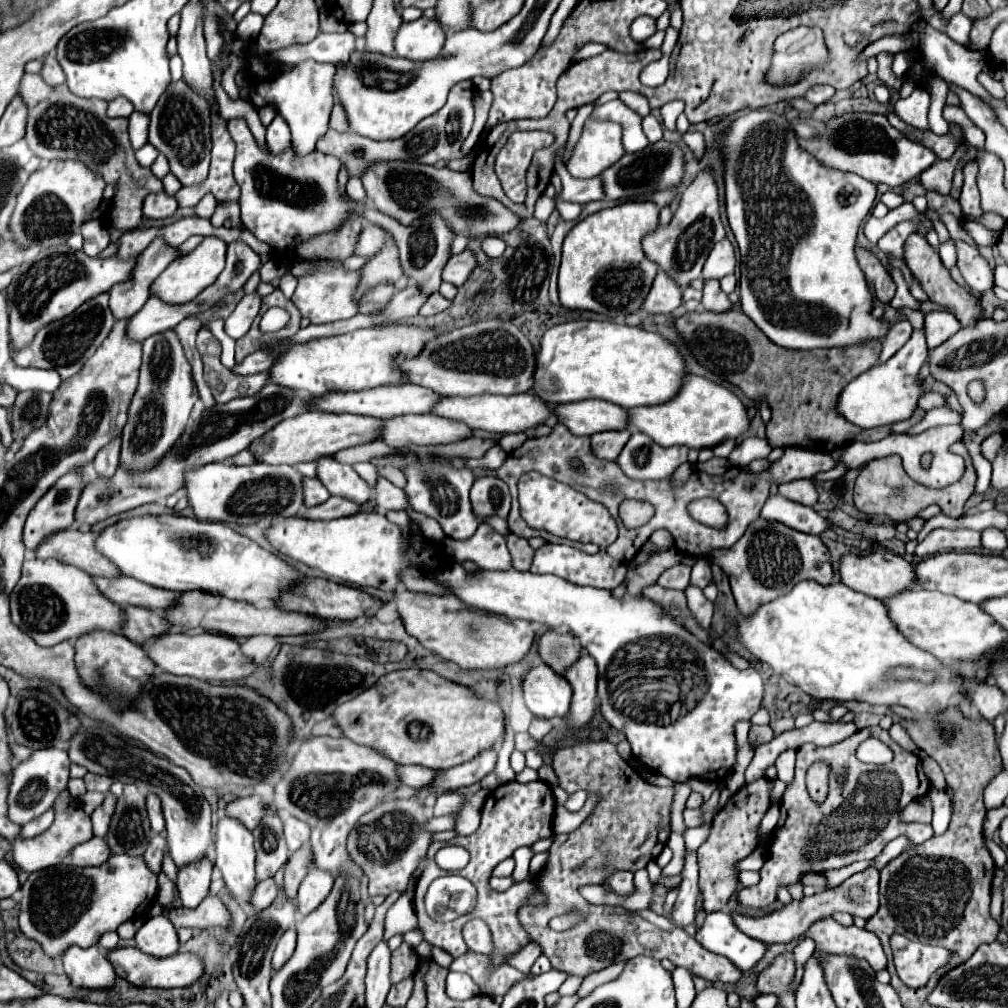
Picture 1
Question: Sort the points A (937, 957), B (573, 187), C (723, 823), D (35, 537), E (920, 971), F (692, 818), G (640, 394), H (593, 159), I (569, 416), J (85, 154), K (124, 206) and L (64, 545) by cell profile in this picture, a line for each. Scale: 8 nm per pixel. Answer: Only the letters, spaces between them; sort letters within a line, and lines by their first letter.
A E
B
C
D
F
G
H
I
J K
L

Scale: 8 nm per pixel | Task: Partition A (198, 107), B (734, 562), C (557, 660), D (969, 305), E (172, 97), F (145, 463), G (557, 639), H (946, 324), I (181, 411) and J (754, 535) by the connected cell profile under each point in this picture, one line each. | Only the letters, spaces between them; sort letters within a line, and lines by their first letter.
A E
B J
C G
D
F I
H

